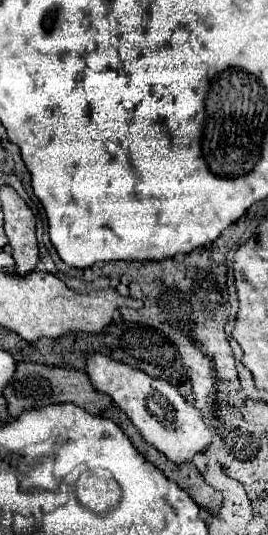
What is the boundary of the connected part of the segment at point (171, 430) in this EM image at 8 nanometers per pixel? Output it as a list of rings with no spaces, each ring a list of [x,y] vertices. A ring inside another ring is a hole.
[[[91,354],[87,358],[87,376],[99,392],[111,396],[113,402],[129,416],[145,442],[153,444],[153,448],[173,460],[173,464],[191,462],[195,454],[201,454],[211,446],[213,436],[203,422],[201,412],[189,404],[169,382],[155,380],[141,370],[135,370],[101,354]]]

